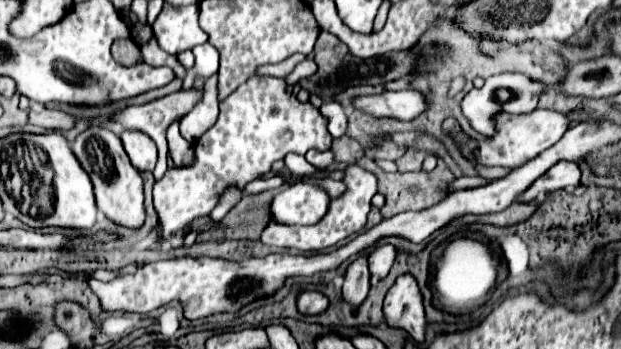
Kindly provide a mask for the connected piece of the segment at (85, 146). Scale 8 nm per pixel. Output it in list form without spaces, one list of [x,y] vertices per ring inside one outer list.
[[[88,128],[74,140],[72,150],[80,166],[86,170],[86,174],[90,176],[94,184],[94,196],[96,196],[98,210],[118,226],[124,226],[130,230],[142,228],[146,222],[142,176],[128,160],[122,140],[108,128]]]

